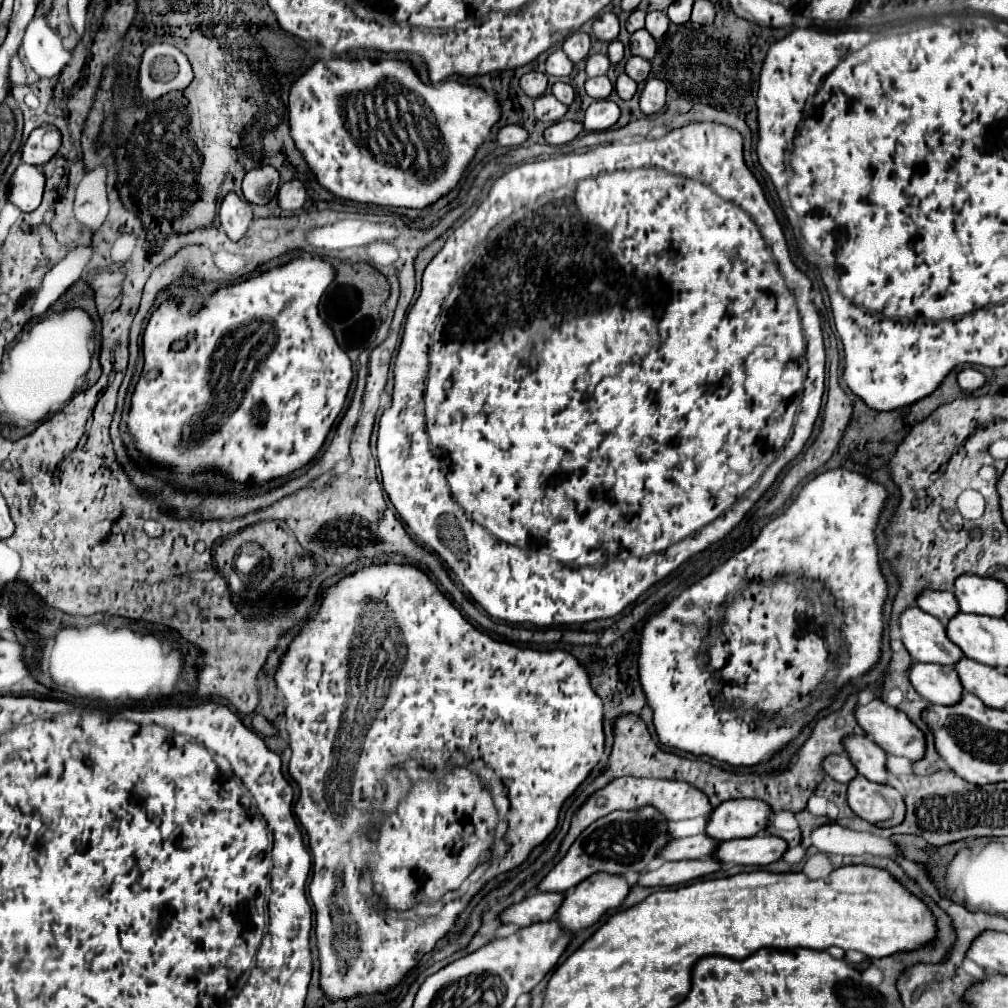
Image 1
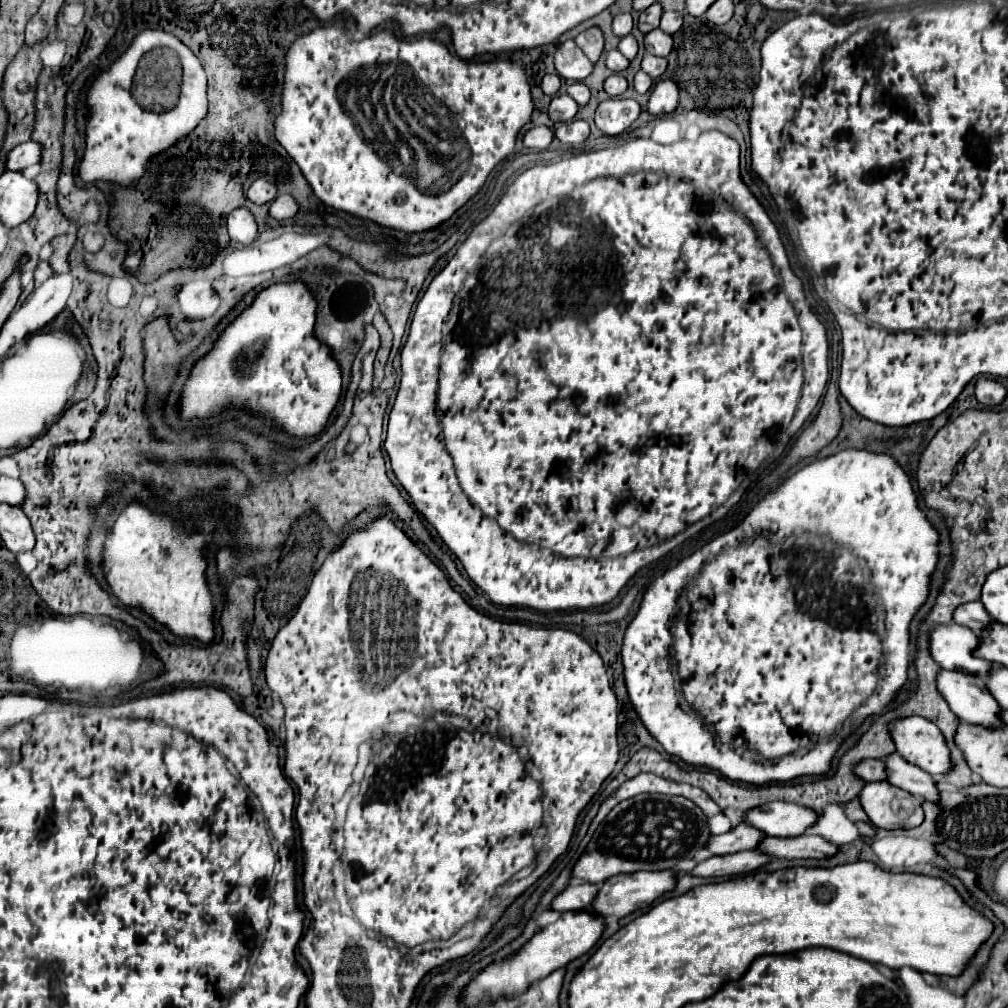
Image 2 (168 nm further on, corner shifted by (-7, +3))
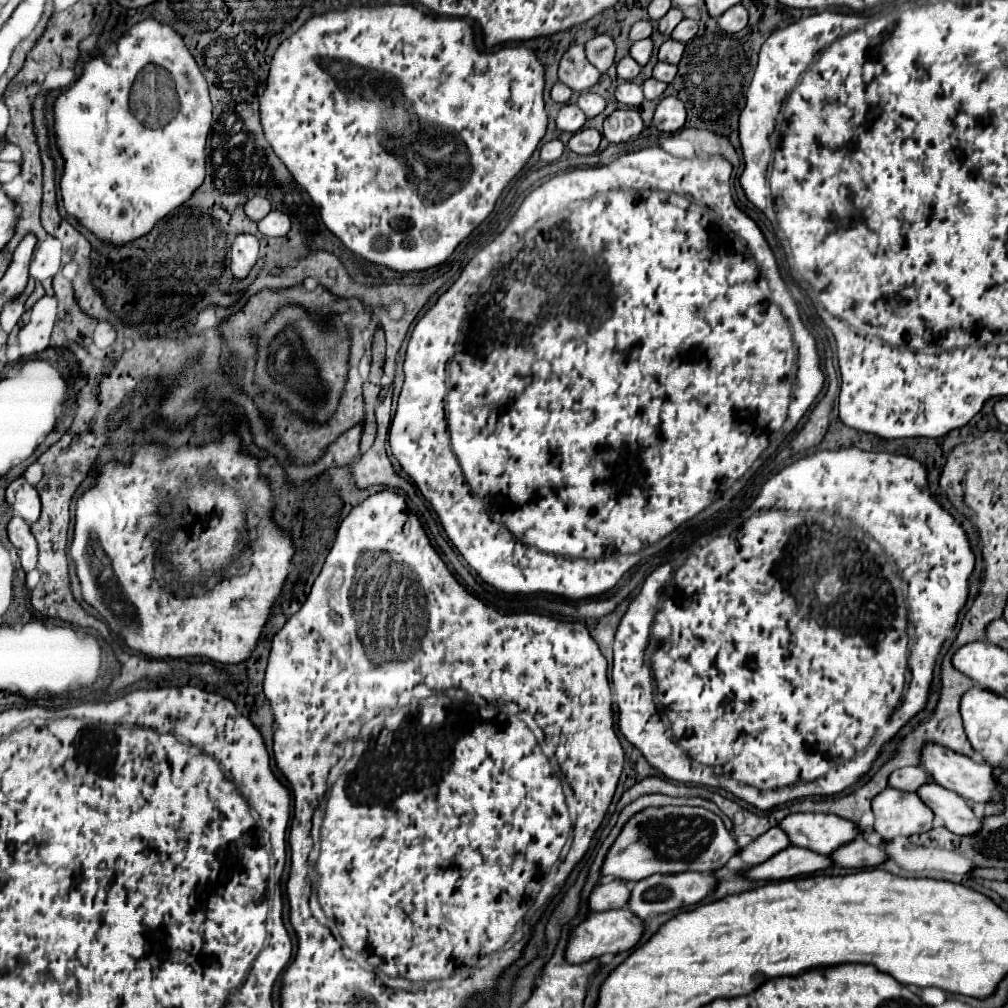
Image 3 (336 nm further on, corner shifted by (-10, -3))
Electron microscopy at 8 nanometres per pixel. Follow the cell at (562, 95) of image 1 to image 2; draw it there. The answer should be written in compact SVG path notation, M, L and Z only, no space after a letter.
M575 82L567 88L567 94L579 104L579 106L585 106L589 102L589 88L583 84L583 82Z

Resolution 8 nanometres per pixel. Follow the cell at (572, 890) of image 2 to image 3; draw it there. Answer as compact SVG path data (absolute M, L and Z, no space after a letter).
M614 880L608 884L596 886L590 896L590 908L596 912L612 910L612 908L626 908L630 900L630 886L624 880Z

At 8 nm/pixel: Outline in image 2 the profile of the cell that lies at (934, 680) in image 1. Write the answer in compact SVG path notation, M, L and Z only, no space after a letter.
M941 670L937 674L937 690L953 710L953 714L967 724L983 724L993 728L999 724L999 704L985 688L977 674L961 670Z

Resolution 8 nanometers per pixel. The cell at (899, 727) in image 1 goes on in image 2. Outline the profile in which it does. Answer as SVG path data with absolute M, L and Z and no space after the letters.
M921 716L895 718L889 724L889 734L897 752L911 764L929 774L941 776L951 768L949 748L941 730Z

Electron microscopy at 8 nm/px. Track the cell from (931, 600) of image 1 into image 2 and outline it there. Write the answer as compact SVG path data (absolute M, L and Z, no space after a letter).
M967 602L967 604L961 604L955 608L953 612L953 622L961 624L961 626L967 626L971 628L973 632L981 632L981 628L985 628L985 624L991 622L989 614L985 612L983 604L981 602Z

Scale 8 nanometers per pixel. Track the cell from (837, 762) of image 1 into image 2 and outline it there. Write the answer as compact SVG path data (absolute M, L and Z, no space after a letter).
M861 760L855 768L853 768L855 776L859 776L865 782L873 782L873 780L885 780L885 768L881 760Z

